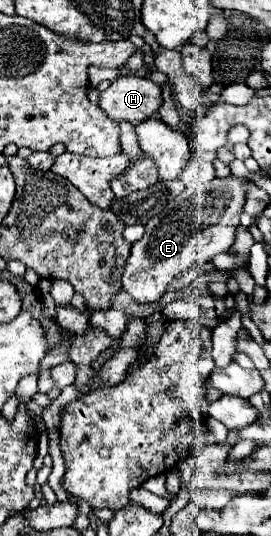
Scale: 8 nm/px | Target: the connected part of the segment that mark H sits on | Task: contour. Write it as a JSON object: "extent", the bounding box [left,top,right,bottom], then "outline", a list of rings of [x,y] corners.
{"extent":[100,76,162,122],"outline":[[[118,76],[108,90],[100,94],[100,108],[112,120],[142,122],[162,106],[160,86],[150,78]]]}

